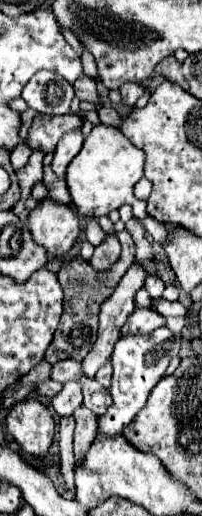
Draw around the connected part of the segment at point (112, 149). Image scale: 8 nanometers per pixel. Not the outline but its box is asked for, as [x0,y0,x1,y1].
[65,124,147,219]

